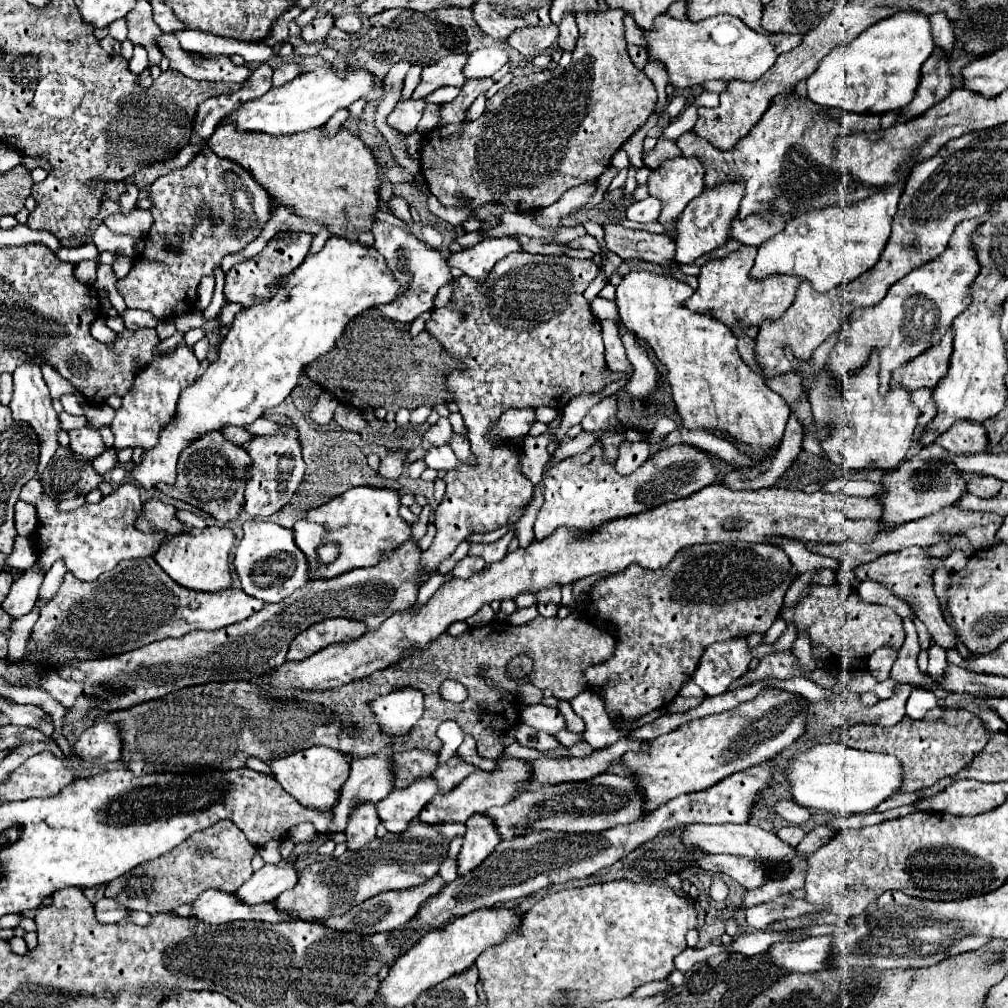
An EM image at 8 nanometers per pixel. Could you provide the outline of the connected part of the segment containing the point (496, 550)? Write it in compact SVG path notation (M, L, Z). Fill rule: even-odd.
M523 505L523 507L517 511L517 515L513 513L513 515L509 517L509 523L507 523L509 531L507 531L499 541L489 543L489 545L485 545L485 543L473 543L473 555L481 555L481 557L485 559L485 569L487 569L489 565L493 565L495 561L499 561L501 557L505 557L507 545L509 545L509 541L515 537L515 523L525 515L525 507L527 507L527 505Z

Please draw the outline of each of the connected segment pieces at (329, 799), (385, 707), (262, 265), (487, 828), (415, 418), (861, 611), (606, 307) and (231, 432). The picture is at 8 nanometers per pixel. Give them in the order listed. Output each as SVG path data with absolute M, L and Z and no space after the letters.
M313 747L301 753L293 753L285 757L285 761L271 761L269 767L273 769L275 779L289 795L293 795L303 807L317 811L327 811L335 807L339 791L349 777L347 757L341 757L341 753L335 753L333 749L325 749L325 747Z
M399 689L373 701L371 709L387 733L401 735L421 719L423 693L419 689Z
M285 233L285 235L279 235L277 239L271 239L267 247L253 259L233 265L225 277L225 301L239 303L241 307L251 307L253 305L251 301L257 297L261 301L267 301L269 297L273 297L273 289L281 285L287 279L287 275L293 273L303 263L303 259L309 253L311 241L313 237L307 233Z
M473 817L467 821L467 833L463 837L463 847L457 857L457 875L463 877L469 871L477 869L499 845L497 831L493 829L493 823L485 817Z
M427 405L417 407L415 411L411 411L411 425L413 425L413 427L419 427L421 423L424 423L427 420L429 413L431 412L432 408Z
M809 585L803 597L793 607L781 607L779 617L785 623L795 625L797 633L807 633L811 645L827 647L831 651L831 661L849 659L849 669L867 669L867 659L879 647L901 649L905 631L903 619L887 605L873 605L859 599L855 589L843 585Z
M597 297L597 299L591 303L591 311L593 311L593 315L595 315L599 321L601 321L601 319L619 321L619 313L617 313L615 301L607 301L607 299Z
M225 427L223 431L221 431L225 437L229 437L233 443L237 443L237 445L243 445L243 443L247 443L247 441L251 441L255 435L253 433L249 433L247 429L241 429L241 427Z

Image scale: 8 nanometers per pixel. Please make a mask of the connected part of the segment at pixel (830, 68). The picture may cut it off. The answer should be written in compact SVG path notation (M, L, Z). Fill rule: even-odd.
M897 13L897 17L889 17L879 21L877 25L869 27L857 39L841 45L829 53L821 61L821 65L807 77L807 97L825 109L841 109L845 113L869 113L869 115L883 115L887 111L897 111L909 105L915 95L921 77L921 65L933 53L933 37L929 19L923 13Z

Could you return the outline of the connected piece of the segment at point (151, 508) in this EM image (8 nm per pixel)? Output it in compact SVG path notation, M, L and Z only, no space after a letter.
M151 499L143 507L143 515L137 519L137 529L163 529L169 537L183 533L185 527L181 521L175 519L175 507L161 503L159 499Z

